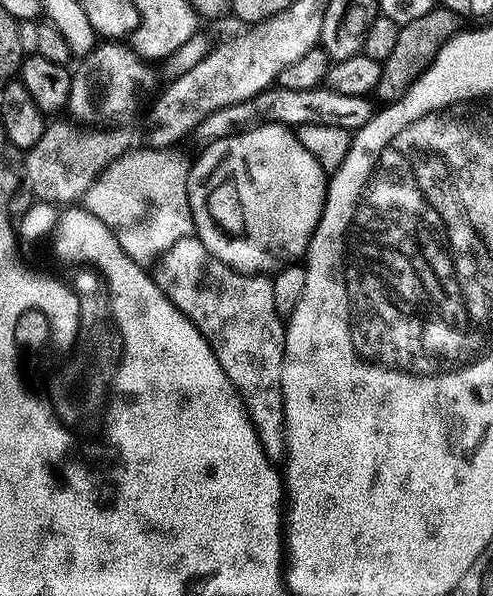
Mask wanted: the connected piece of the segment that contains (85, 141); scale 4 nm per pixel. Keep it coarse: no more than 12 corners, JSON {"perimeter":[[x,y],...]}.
{"perimeter":[[49,122],[22,183],[75,204],[133,146],[124,131]]}

